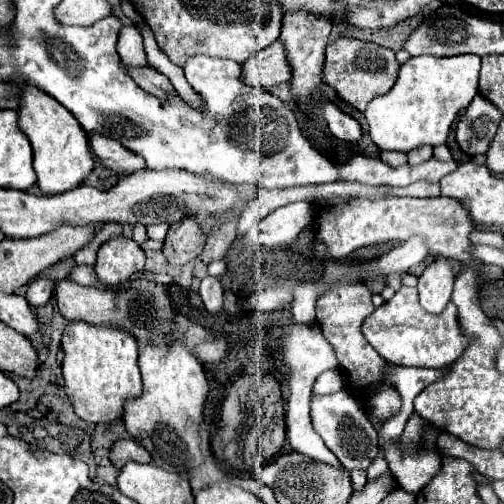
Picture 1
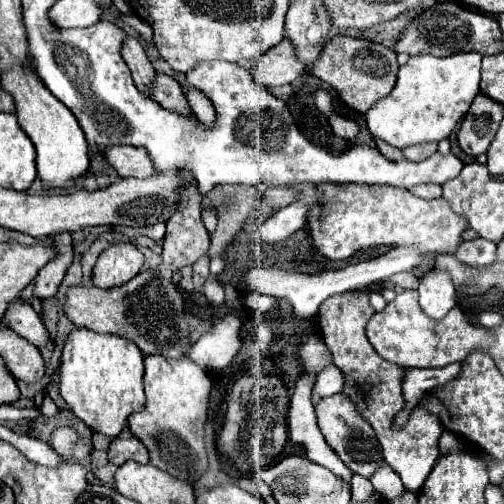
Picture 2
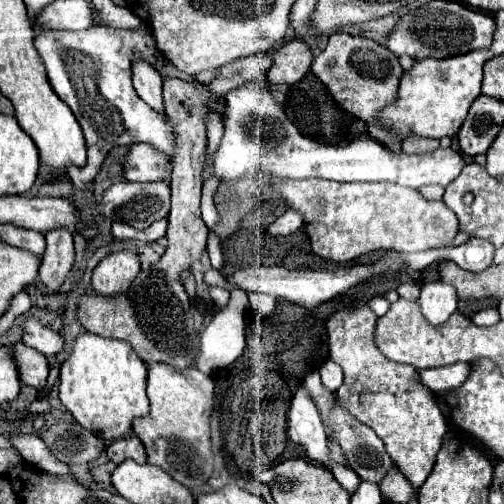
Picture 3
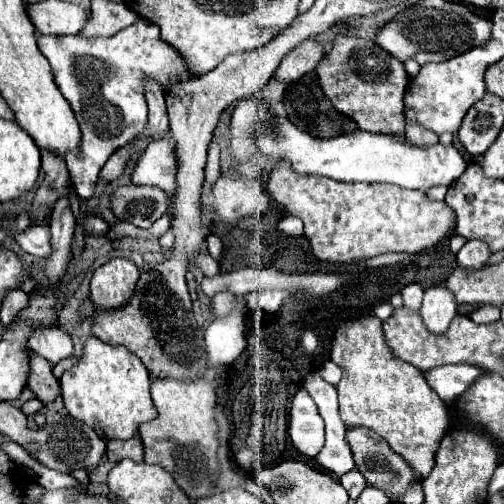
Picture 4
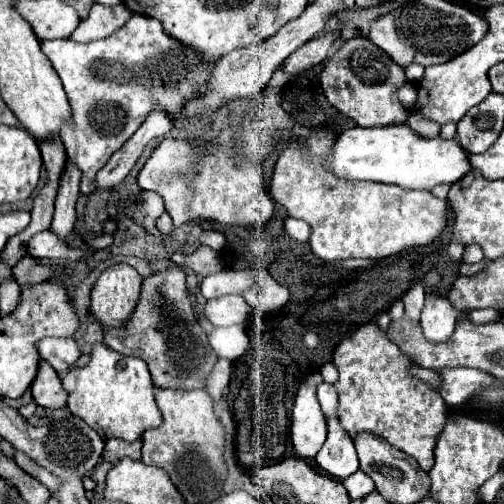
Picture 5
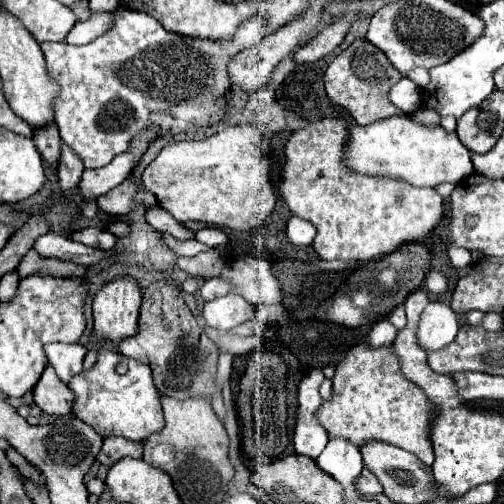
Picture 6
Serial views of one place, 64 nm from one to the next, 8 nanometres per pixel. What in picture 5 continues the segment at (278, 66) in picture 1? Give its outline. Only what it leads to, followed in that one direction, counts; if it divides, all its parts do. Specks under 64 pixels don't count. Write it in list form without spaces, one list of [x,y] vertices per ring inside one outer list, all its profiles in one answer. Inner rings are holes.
[[[324,34],[324,36],[308,40],[308,44],[302,44],[296,52],[292,52],[292,56],[288,56],[288,60],[284,60],[282,70],[288,76],[298,76],[300,72],[310,70],[316,64],[324,62],[334,38],[336,38],[336,34]]]

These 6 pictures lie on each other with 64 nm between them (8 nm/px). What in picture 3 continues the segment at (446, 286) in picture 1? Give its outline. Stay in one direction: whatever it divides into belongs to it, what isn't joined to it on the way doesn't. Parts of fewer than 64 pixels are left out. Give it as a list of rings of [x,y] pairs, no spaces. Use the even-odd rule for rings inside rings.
[[[432,280],[428,284],[420,286],[420,308],[424,318],[438,326],[444,324],[450,314],[456,310],[458,306],[458,296],[456,290],[450,284],[444,284],[444,280]]]

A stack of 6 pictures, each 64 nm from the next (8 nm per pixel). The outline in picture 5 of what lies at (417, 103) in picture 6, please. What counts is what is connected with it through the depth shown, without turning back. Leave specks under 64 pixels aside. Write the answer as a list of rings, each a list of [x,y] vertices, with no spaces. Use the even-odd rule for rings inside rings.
[[[406,82],[400,90],[398,90],[398,100],[410,110],[414,106],[414,100],[416,100],[416,86],[412,82]]]

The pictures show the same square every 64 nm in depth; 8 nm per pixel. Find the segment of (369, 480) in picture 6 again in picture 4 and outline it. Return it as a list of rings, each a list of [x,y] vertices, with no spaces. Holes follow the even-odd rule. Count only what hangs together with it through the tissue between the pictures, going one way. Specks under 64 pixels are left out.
[[[358,470],[346,472],[346,474],[340,476],[338,480],[340,480],[340,484],[346,488],[346,492],[348,492],[348,496],[350,496],[352,500],[356,500],[358,494],[360,494],[360,492],[364,490],[364,486],[366,486],[366,480],[364,480],[364,476],[362,476]]]

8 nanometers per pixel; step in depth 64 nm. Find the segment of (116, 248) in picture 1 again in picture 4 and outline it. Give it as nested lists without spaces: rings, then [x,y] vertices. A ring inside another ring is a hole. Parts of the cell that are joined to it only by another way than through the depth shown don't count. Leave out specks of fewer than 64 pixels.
[[[112,258],[100,266],[90,282],[90,298],[94,306],[118,308],[128,302],[138,282],[140,270],[128,258]]]

